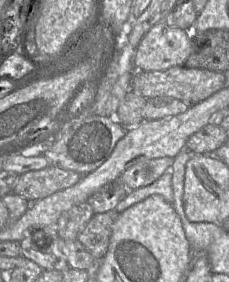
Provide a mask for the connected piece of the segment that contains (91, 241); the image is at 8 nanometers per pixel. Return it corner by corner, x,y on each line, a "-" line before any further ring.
115,210
94,214
78,235
77,240
96,260
102,260
105,256
112,233
112,225
119,214

